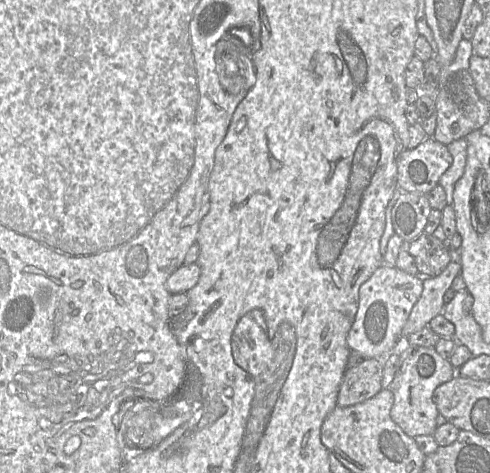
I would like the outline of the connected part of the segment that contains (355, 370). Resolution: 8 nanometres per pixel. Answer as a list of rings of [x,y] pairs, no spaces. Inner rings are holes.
[[[367,358],[347,368],[338,393],[338,405],[352,406],[375,396],[382,389],[383,360]]]

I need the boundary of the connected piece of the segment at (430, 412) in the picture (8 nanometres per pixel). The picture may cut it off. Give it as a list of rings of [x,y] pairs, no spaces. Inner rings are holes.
[[[404,344],[399,348],[400,365],[390,385],[394,395],[390,411],[391,419],[409,437],[433,435],[436,428],[438,409],[433,402],[433,392],[441,384],[458,375],[449,359],[444,359],[432,347],[414,347]]]

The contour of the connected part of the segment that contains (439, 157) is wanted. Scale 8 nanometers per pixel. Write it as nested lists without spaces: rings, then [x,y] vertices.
[[[427,137],[414,149],[405,150],[398,159],[397,187],[402,192],[427,194],[452,164],[447,145]]]

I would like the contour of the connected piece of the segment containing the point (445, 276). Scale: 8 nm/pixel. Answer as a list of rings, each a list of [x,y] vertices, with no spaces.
[[[459,250],[450,251],[450,263],[445,270],[435,277],[423,278],[422,294],[414,305],[401,332],[401,339],[428,327],[430,321],[442,315],[445,307],[444,294],[452,287],[456,276],[461,274],[462,259]]]

